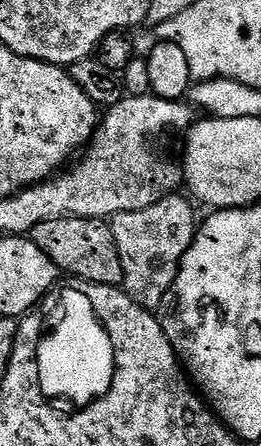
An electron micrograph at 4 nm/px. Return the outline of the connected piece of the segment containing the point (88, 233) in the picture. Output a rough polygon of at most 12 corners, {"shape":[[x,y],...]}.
{"shape":[[100,218],[36,224],[30,241],[63,275],[122,286],[124,264]]}

